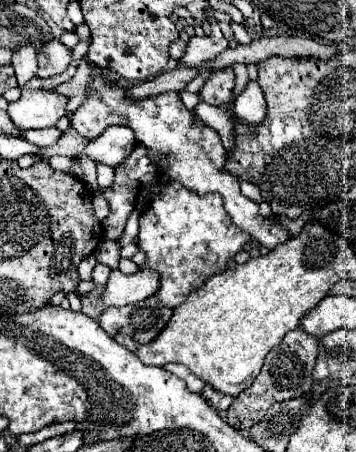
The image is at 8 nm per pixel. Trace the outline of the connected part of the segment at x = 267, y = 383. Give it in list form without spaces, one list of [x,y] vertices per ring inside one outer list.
[[[300,328],[290,330],[284,336],[282,344],[274,346],[268,352],[264,366],[262,366],[260,374],[256,376],[256,380],[252,382],[252,386],[242,390],[232,400],[230,408],[226,410],[226,422],[232,424],[232,428],[236,428],[236,430],[248,430],[252,424],[256,424],[264,418],[264,412],[274,402],[284,402],[284,400],[306,396],[312,388],[312,368],[314,368],[316,356],[318,356],[318,338],[306,334]]]

